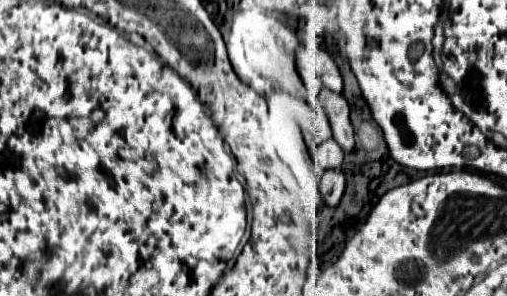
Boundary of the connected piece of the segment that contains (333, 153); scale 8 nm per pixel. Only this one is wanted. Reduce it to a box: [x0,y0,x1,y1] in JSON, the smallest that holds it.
[311,139,343,171]

